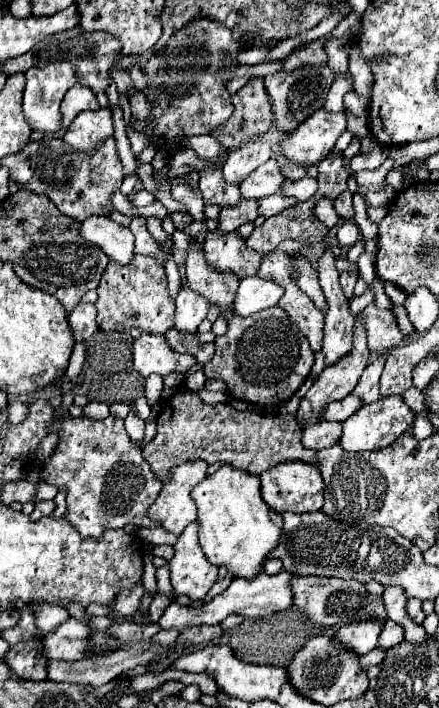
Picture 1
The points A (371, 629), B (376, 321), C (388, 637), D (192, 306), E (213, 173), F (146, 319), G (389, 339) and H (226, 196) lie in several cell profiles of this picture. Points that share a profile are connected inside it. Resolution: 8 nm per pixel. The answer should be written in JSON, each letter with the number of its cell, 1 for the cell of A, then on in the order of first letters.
{"A":1,"B":2,"C":3,"D":4,"E":5,"F":6,"G":2,"H":5}

